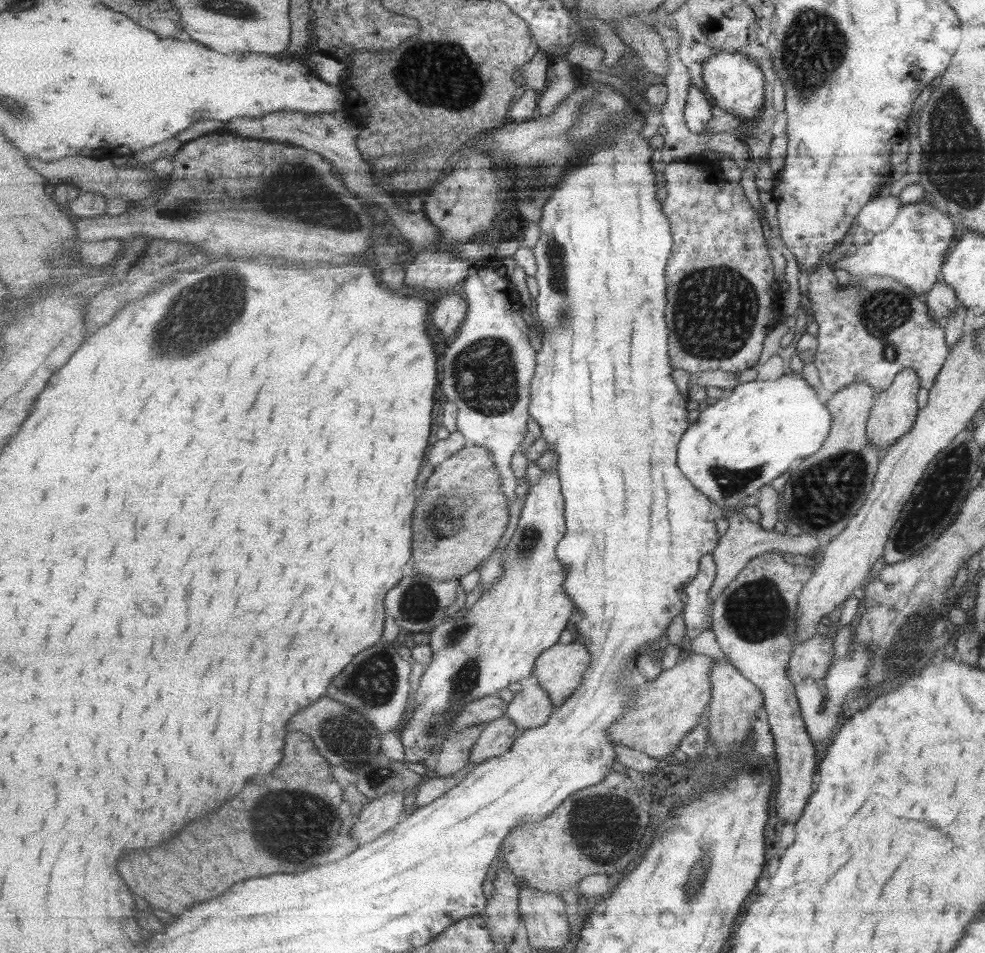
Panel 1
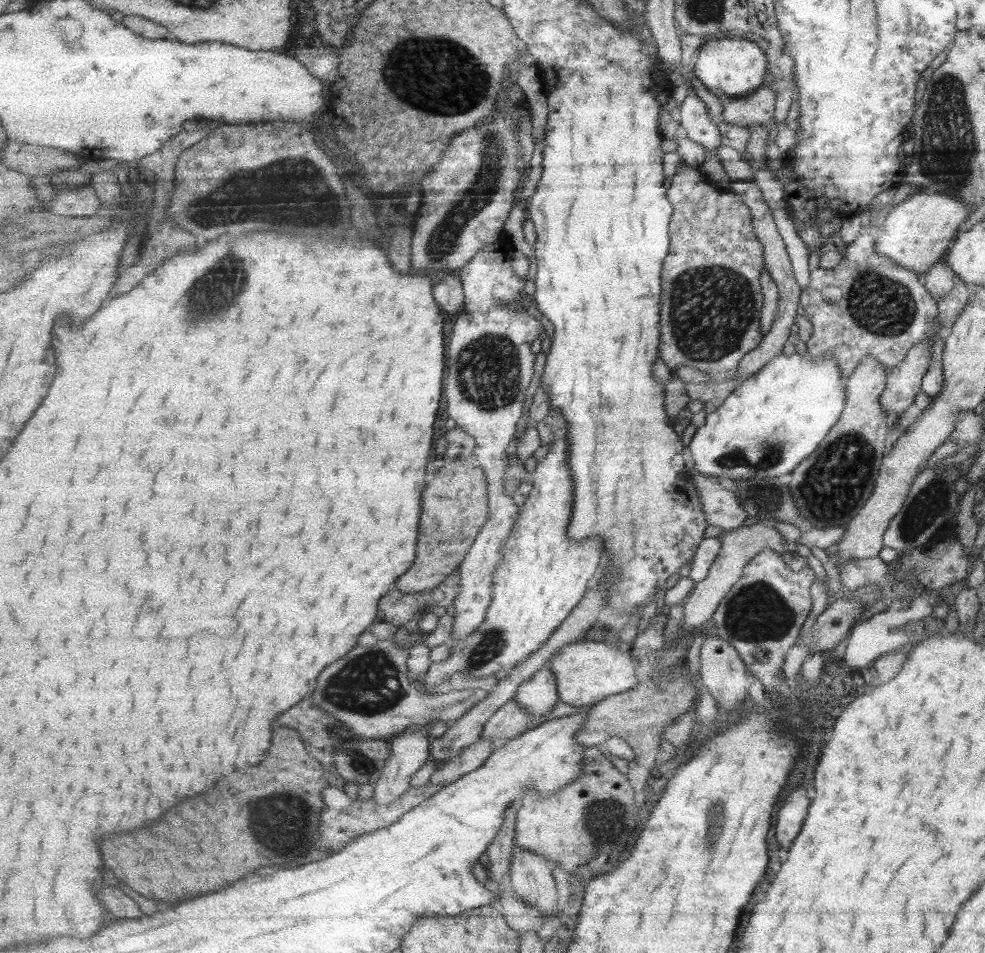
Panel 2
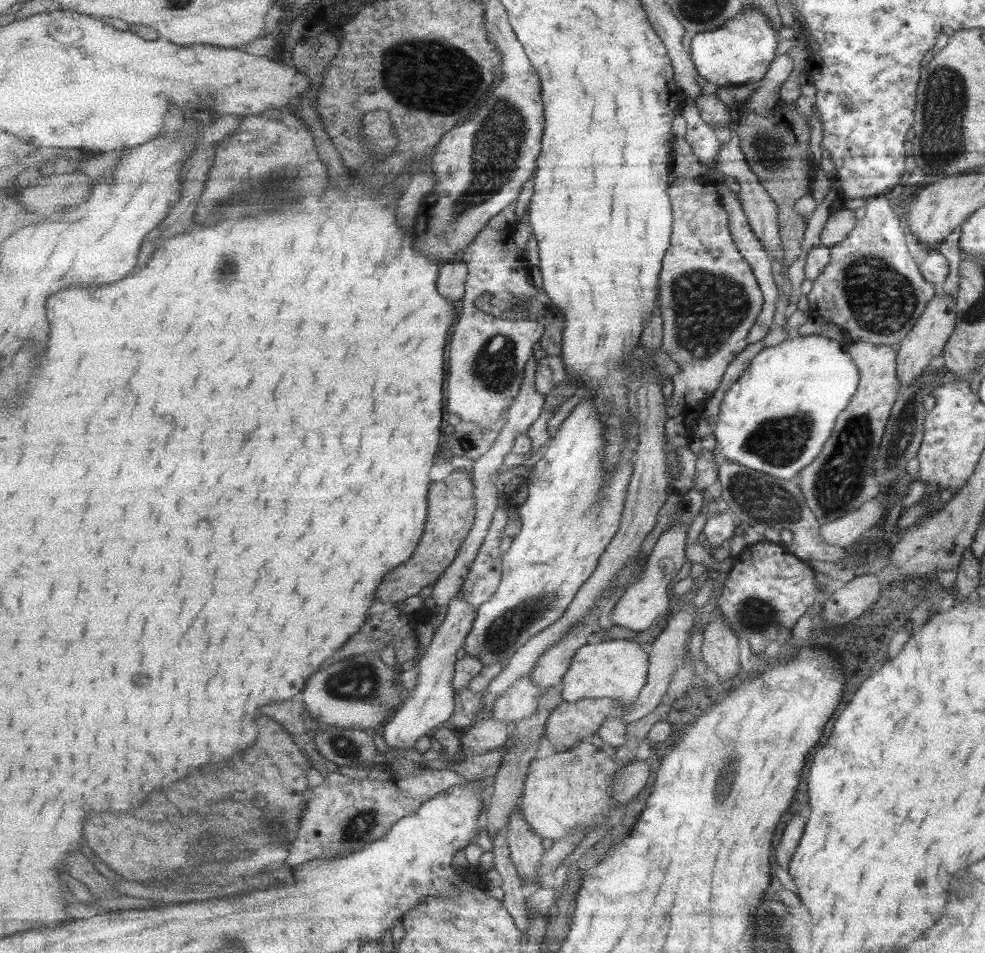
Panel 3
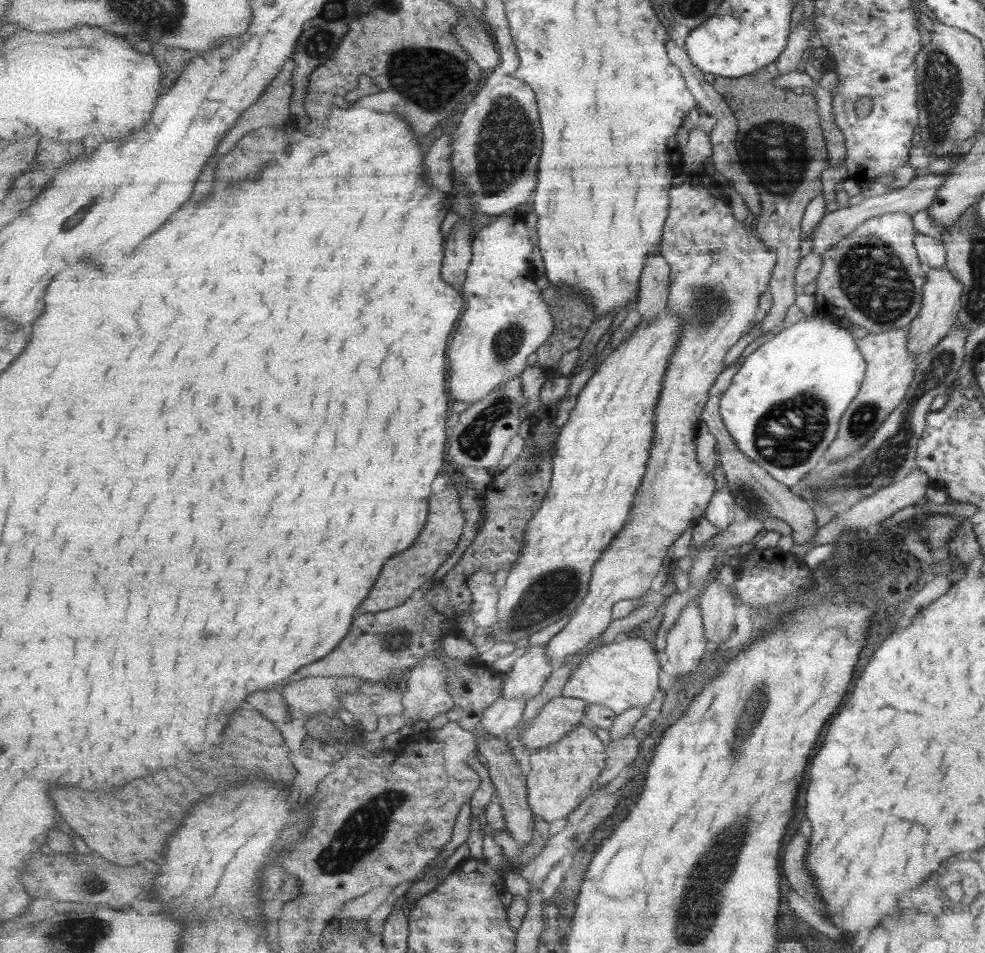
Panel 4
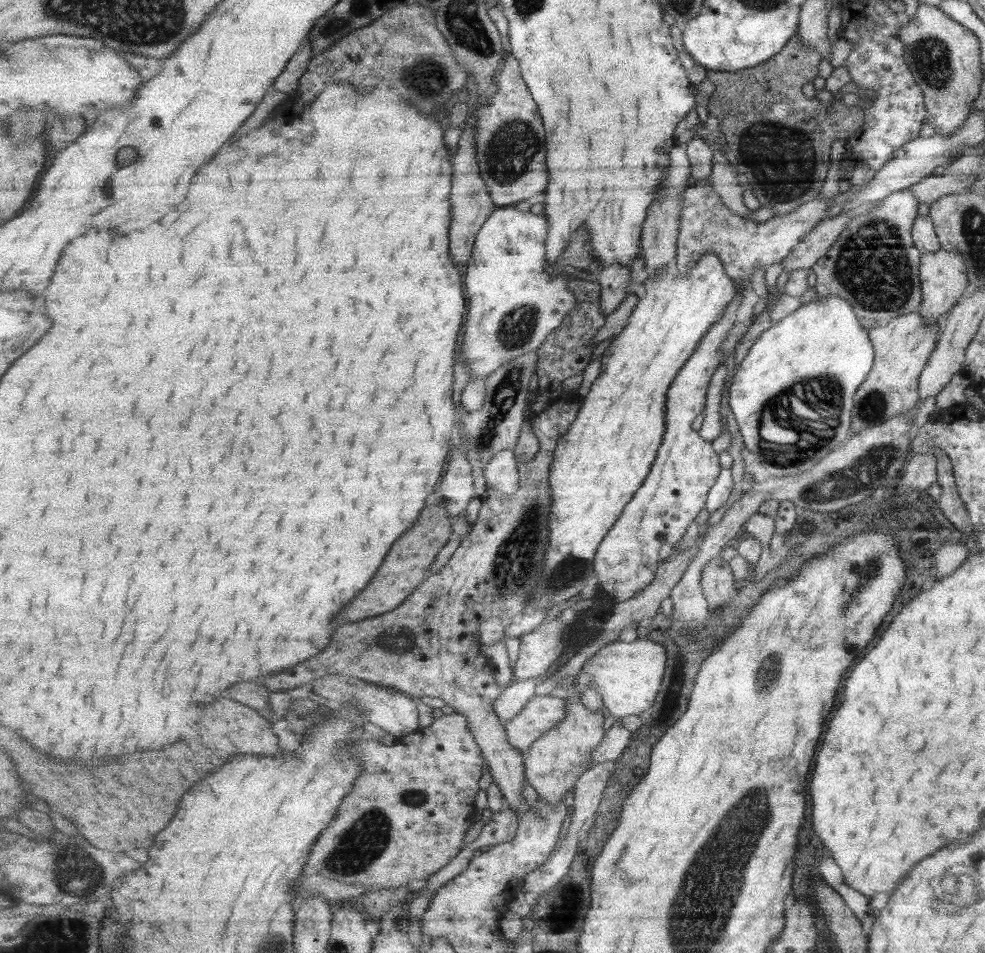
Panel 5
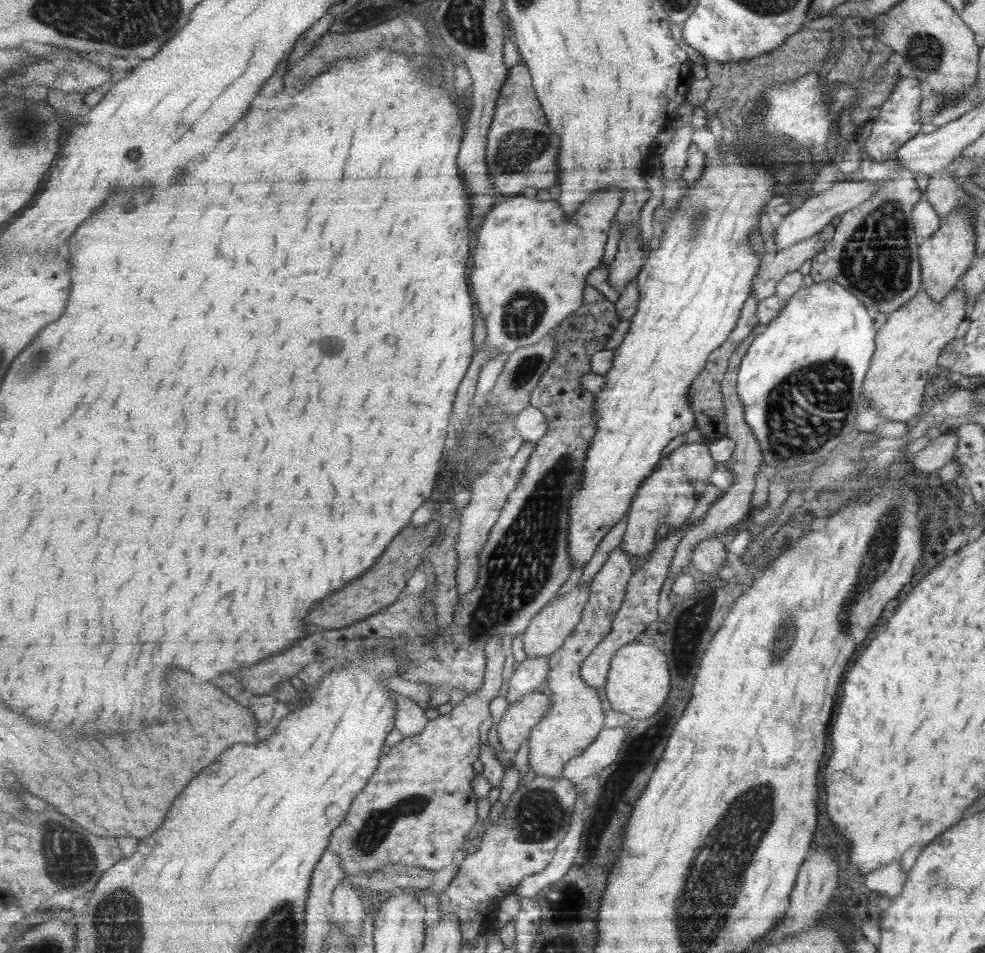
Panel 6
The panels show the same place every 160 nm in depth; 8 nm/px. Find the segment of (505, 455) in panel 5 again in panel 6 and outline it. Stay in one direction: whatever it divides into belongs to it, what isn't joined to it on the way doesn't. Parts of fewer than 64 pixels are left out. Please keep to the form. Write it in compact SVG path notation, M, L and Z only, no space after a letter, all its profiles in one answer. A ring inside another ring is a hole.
M501 461L491 463L482 475L472 484L472 495L470 501L462 509L462 525L459 531L459 540L456 544L459 568L457 576L457 588L460 596L469 594L475 590L477 580L479 580L479 568L481 560L479 554L485 548L489 540L490 532L500 519L503 507L508 501L508 492L504 489L503 480L507 477L505 465Z

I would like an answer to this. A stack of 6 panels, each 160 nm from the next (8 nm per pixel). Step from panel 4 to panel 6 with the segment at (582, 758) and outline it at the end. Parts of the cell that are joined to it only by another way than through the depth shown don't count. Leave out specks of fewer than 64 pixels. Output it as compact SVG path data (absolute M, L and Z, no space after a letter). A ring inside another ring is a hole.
M617 546L609 554L605 564L594 576L591 584L591 598L584 606L581 622L575 631L567 637L564 645L549 658L550 673L548 688L553 692L550 696L554 705L541 722L534 726L530 734L528 762L538 776L560 778L566 764L578 757L591 743L597 740L606 727L606 711L603 710L597 689L589 686L582 676L582 664L586 658L611 633L618 610L626 600L627 590L633 574L629 556Z

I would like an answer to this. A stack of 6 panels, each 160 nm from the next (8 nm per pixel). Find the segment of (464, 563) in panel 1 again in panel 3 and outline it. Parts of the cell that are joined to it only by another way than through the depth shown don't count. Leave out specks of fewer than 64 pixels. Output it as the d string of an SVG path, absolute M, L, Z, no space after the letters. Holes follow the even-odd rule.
M454 470L440 481L433 481L428 494L427 528L413 557L387 574L376 598L381 602L401 603L411 596L418 596L423 588L434 585L457 558L463 543L470 536L476 521L476 501L473 476L464 470Z

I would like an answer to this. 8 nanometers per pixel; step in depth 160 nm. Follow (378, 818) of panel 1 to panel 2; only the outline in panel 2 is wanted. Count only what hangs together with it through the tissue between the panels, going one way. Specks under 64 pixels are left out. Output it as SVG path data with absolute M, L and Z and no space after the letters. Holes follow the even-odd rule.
M413 727L389 739L390 757L373 791L379 804L391 804L411 788L411 776L431 759L430 739L427 731Z

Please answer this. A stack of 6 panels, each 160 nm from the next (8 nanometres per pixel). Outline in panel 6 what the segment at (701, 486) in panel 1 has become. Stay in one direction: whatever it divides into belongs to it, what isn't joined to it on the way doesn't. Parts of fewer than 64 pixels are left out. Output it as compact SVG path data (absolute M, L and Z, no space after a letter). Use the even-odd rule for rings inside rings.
M814 280L814 283L809 287L802 285L799 290L796 290L791 298L783 303L775 315L775 320L764 327L762 333L751 343L739 371L737 390L745 405L745 420L753 429L754 435L760 442L761 450L763 450L765 465L775 466L775 468L799 466L803 462L819 458L819 454L823 452L823 446L831 446L831 451L835 450L835 447L841 443L839 438L843 438L841 441L845 441L845 438L853 438L858 433L859 430L853 422L855 422L855 416L857 416L855 414L857 406L861 406L861 380L863 380L863 374L867 372L869 360L874 352L874 336L876 333L875 328L873 328L873 319L869 317L865 309L858 298L855 298L850 291L843 290L843 287L839 286L839 282L818 282Z

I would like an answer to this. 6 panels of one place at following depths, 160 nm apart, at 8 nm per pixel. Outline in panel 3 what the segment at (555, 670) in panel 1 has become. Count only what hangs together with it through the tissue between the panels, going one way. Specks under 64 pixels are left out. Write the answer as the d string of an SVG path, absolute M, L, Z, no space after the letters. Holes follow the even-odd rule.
M627 639L602 640L598 644L587 644L582 646L573 657L570 669L561 684L562 696L564 701L575 703L584 699L603 699L611 698L615 703L624 707L631 706L637 702L646 688L650 669L650 653L645 652L637 642Z

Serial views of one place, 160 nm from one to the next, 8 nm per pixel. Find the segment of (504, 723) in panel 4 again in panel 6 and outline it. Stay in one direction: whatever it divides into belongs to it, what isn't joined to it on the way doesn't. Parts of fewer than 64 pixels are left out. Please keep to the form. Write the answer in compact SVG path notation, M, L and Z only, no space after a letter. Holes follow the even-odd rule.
M532 656L517 663L515 669L509 680L510 687L506 696L509 704L515 704L521 701L523 695L540 690L550 673L549 656Z

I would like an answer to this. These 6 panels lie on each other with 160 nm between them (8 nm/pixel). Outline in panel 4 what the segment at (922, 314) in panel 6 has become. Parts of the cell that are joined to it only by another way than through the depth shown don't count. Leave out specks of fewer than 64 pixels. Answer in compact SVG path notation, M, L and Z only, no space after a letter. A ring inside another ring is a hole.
M907 327L892 328L877 334L867 333L854 340L866 364L864 377L856 395L839 420L839 438L835 438L835 442L831 442L831 450L823 454L825 462L835 462L859 450L871 438L883 419L903 400L917 362L917 355L906 351L906 334Z

